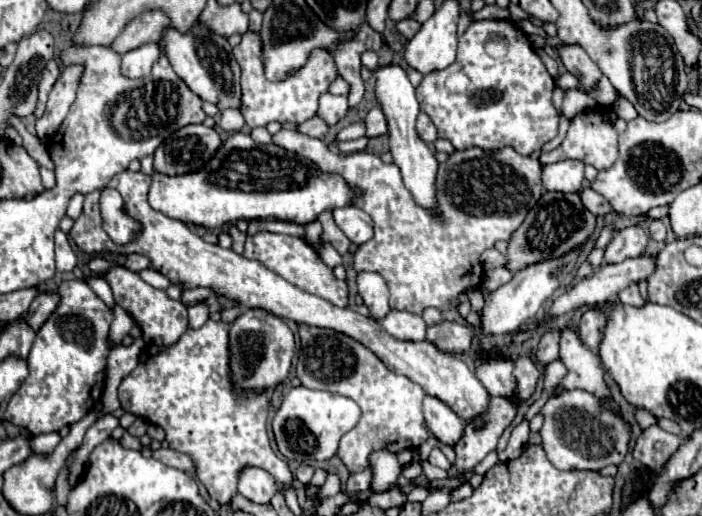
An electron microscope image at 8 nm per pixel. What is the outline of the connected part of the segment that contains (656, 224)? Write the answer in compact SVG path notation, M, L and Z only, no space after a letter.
M652 219L648 229L650 229L650 237L654 241L664 241L666 239L666 225L660 219Z

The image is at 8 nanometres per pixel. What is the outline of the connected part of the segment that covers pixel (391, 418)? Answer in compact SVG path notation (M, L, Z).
M298 325L298 333L302 339L302 349L296 375L302 385L308 389L340 393L354 399L362 409L358 425L340 439L338 447L338 457L344 461L350 473L364 471L368 465L368 455L376 449L390 447L390 451L396 453L398 449L410 445L418 449L428 441L430 435L422 415L422 399L426 393L418 383L412 383L408 377L390 371L368 347L344 333L310 325Z

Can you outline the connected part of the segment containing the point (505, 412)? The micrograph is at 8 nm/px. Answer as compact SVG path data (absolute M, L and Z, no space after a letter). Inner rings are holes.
M492 397L490 407L484 415L466 423L466 433L454 447L458 473L472 473L474 467L496 449L502 431L510 425L516 415L516 405L502 397Z

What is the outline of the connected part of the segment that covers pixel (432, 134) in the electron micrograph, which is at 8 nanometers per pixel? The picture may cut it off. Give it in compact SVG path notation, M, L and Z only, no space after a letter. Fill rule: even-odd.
M426 113L418 115L418 119L416 119L416 131L418 131L418 135L420 135L420 139L424 143L434 143L438 139L436 127L434 127L434 123L430 121L430 117Z

